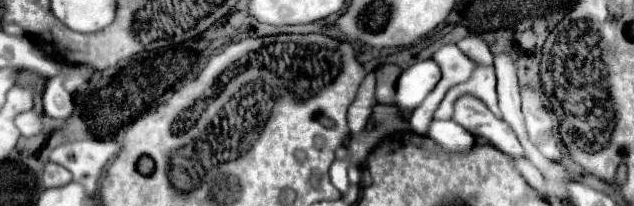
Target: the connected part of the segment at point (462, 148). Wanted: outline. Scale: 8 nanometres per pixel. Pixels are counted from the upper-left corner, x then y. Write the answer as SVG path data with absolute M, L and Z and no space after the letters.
M432 120L430 131L426 133L425 136L437 142L437 144L443 150L446 150L446 152L468 152L468 150L474 146L474 136L453 120L448 120L448 122Z

